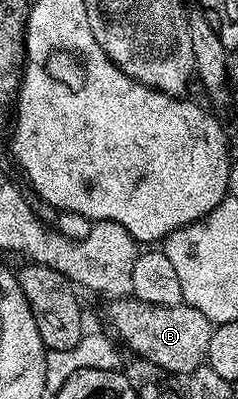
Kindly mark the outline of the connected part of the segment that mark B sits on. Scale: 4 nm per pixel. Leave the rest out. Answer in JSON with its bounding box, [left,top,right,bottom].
[108,295,215,375]

